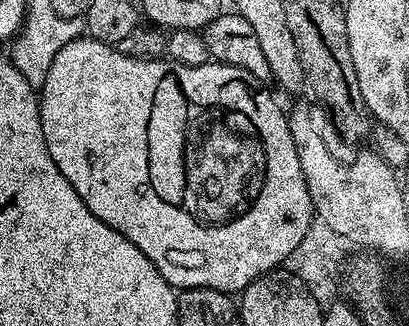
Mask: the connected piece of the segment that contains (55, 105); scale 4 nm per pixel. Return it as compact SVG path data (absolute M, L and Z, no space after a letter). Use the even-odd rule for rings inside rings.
M84 36L65 44L65 48L53 56L53 64L49 64L49 74L45 76L37 97L39 119L45 132L49 156L53 156L53 164L61 168L61 176L73 184L73 192L85 200L89 212L93 212L97 220L109 224L109 228L121 232L125 240L137 244L137 248L141 248L141 252L153 260L157 272L165 276L170 286L180 291L205 288L234 295L263 274L270 274L272 270L282 267L309 232L311 218L315 215L309 188L305 184L305 172L301 172L301 160L297 160L297 148L289 132L288 115L267 88L249 72L223 62L212 60L200 66L186 66L172 62L166 56L134 58L123 55L115 47L99 42L96 38Z

